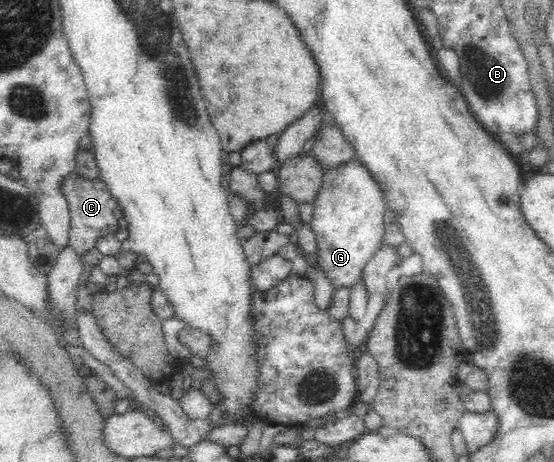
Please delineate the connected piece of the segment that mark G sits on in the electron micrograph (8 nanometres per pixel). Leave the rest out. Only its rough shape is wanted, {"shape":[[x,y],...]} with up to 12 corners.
{"shape":[[357,158],[313,203],[320,270],[352,289],[384,236],[385,199]]}

